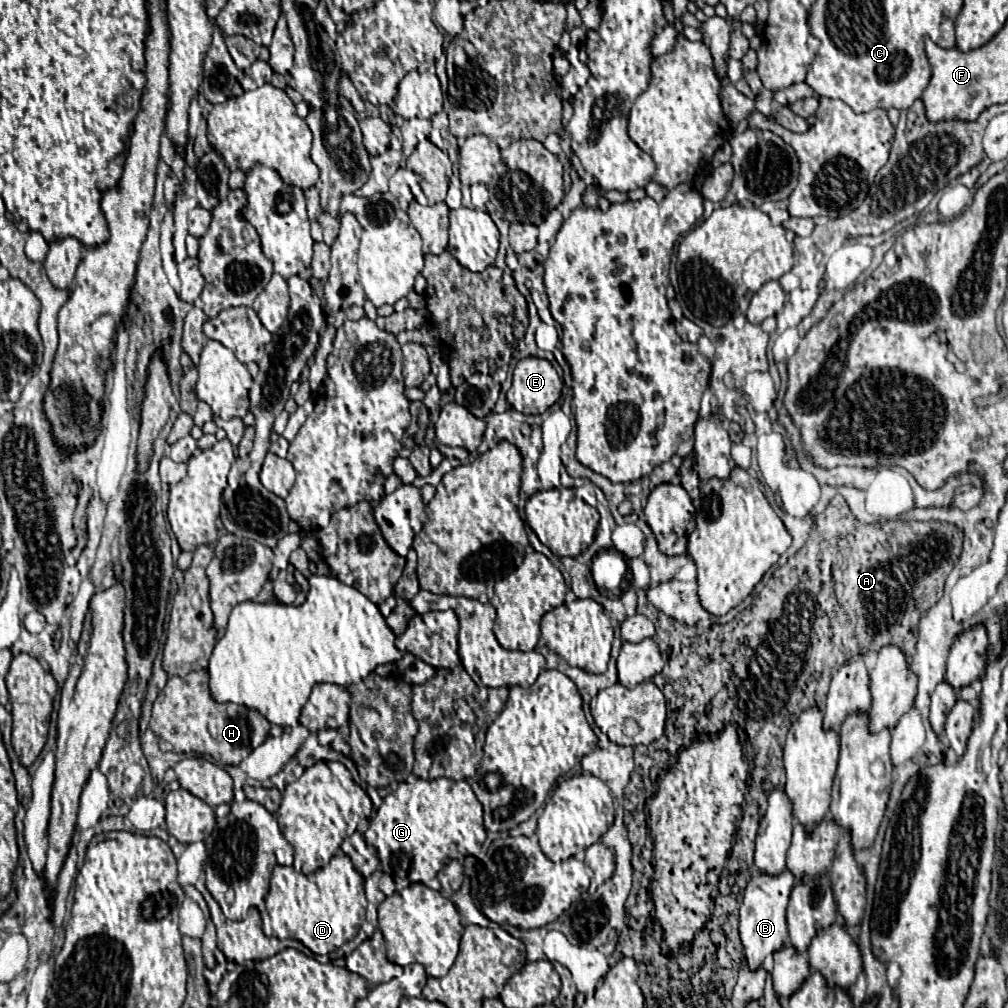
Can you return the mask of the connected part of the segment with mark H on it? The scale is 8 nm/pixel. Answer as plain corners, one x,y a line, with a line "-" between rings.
200,670
200,672
188,674
186,678
178,678
178,676
168,678
164,690
158,694
158,698
154,702
150,728
154,730
154,734
158,734
166,742
170,742
174,746
174,752
196,752
196,754
214,758
214,762
220,766
226,766
226,764
242,762
242,758
246,758
246,754
250,754
250,750
258,748
268,736
270,722
266,722
266,718
262,718
262,714
254,714
254,710
246,710
244,706
234,706
232,702
226,702
226,704
214,702
214,698
210,698
210,690
208,690
208,674
206,674
206,670

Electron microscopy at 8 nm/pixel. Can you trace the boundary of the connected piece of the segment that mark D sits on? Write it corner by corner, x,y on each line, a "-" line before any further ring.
338,852
324,868
310,876
290,866
276,866
265,898
266,914
261,914
262,929
268,937
300,940
314,954
328,954
352,940
365,921
367,899
364,880
354,870
350,858

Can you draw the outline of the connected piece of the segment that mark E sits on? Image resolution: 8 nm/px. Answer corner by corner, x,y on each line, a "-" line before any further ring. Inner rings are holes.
524,358
514,368
512,388
506,398
522,414
544,414
560,398
563,386
562,378
548,360

